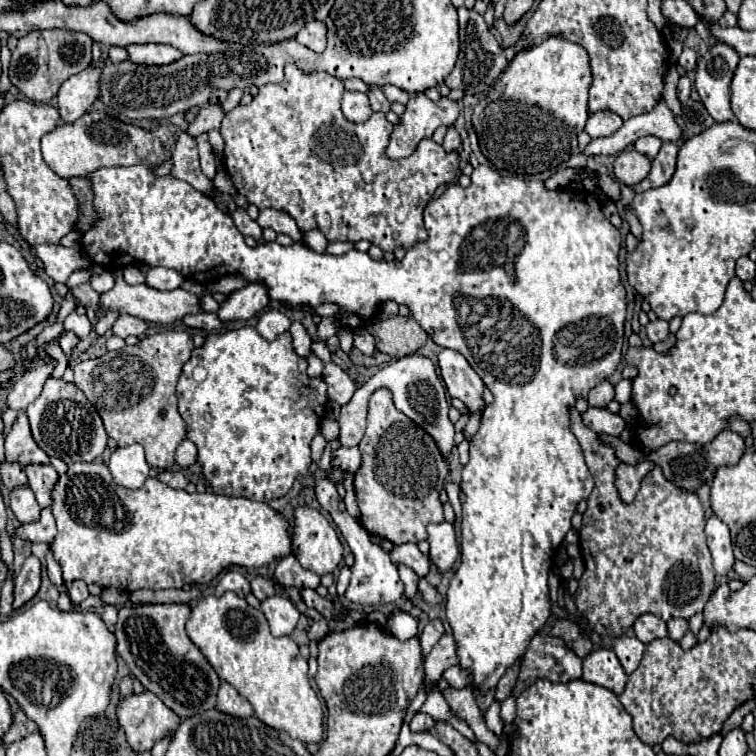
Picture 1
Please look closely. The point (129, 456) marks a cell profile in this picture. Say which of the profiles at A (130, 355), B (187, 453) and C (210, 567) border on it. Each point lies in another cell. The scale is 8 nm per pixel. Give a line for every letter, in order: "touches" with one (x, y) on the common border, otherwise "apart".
A: touches (142, 448)
B: apart
C: touches (123, 486)

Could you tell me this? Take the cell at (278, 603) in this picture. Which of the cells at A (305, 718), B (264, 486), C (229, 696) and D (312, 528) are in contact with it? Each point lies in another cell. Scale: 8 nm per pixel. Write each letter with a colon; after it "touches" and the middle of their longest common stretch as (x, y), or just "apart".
A: touches (269, 626)
B: apart
C: apart
D: apart

